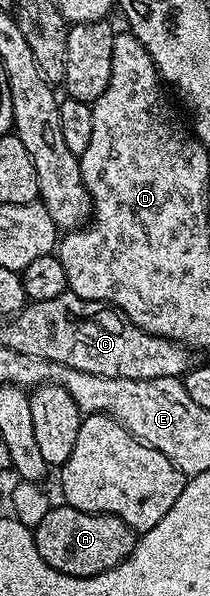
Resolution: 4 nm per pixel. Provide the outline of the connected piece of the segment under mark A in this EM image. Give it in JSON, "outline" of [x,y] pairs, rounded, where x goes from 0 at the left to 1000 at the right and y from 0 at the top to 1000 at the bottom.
{"outline":[[[248,849],[233,862],[214,862],[214,869],[195,869],[186,881],[157,888],[176,930],[195,930],[252,956],[333,966],[457,966],[500,956],[538,956],[538,950],[571,946],[643,921],[652,894],[576,869],[495,859],[390,859],[333,849],[295,851]]]}

